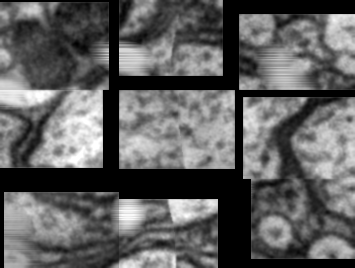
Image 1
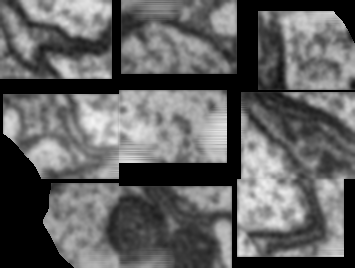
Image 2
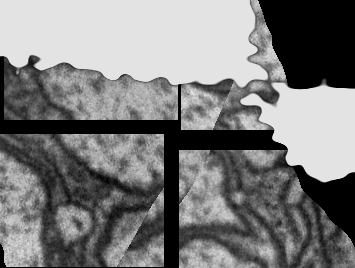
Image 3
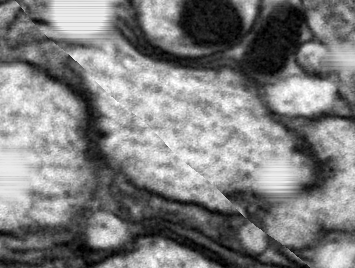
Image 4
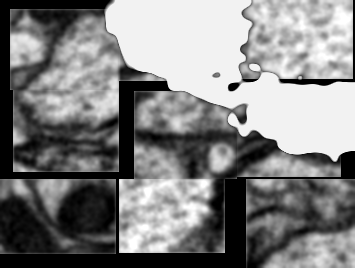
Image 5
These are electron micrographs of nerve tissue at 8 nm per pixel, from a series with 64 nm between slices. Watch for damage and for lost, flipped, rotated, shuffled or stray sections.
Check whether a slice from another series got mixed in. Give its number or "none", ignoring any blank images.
none

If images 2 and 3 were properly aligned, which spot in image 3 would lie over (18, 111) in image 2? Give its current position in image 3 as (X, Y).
(288, 194)

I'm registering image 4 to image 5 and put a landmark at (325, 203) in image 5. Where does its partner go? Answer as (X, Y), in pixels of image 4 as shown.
(5, 37)

